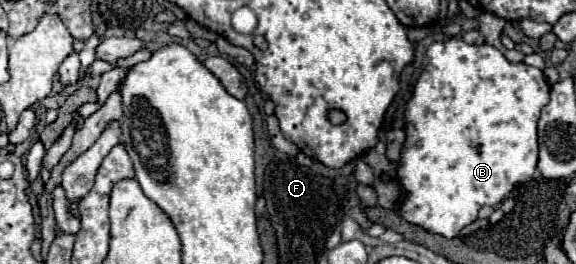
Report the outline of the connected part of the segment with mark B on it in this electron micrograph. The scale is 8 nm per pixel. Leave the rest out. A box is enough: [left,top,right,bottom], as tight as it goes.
[397,38,549,238]

